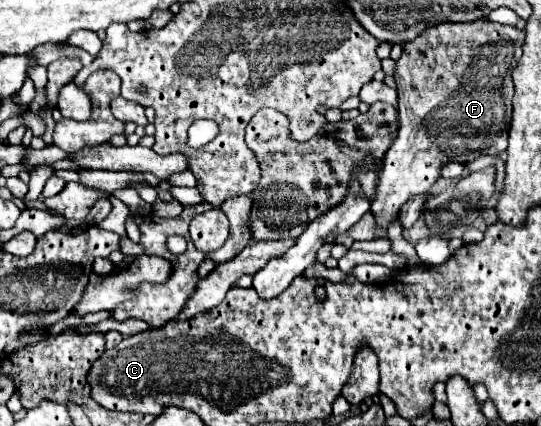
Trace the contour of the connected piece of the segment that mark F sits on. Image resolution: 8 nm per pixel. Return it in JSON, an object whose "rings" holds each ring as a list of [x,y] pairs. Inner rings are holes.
{"rings":[[[476,20],[476,22],[464,22],[464,24],[452,24],[452,22],[444,22],[440,26],[432,26],[428,30],[424,30],[424,34],[420,34],[420,38],[414,38],[412,42],[404,44],[402,56],[396,64],[396,84],[398,84],[398,136],[394,138],[390,150],[384,156],[384,164],[380,170],[380,180],[378,180],[378,194],[376,200],[372,202],[372,214],[376,218],[376,232],[382,234],[388,230],[388,226],[396,220],[400,208],[414,196],[418,194],[428,194],[428,190],[432,188],[432,184],[438,180],[440,176],[440,168],[446,162],[458,160],[462,164],[478,158],[478,156],[500,156],[502,152],[506,152],[506,144],[508,144],[508,128],[510,128],[510,114],[512,114],[512,94],[514,94],[514,84],[512,84],[512,70],[518,64],[518,58],[522,54],[522,42],[524,42],[524,32],[516,26],[504,26],[498,22],[490,22],[490,20]],[[474,58],[480,58],[480,64],[472,64]],[[436,110],[452,110],[452,120],[430,120],[430,116]]]}

